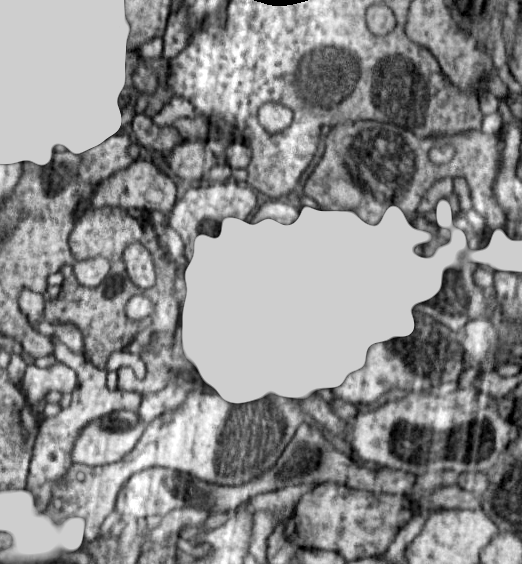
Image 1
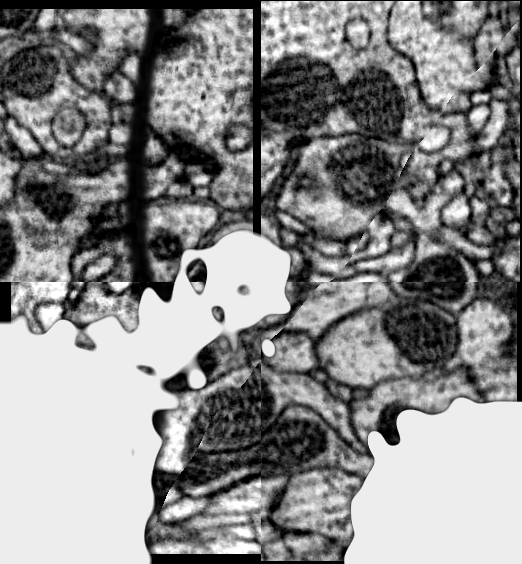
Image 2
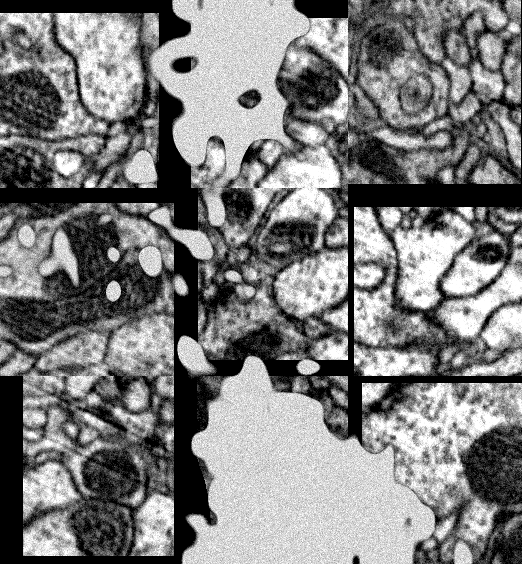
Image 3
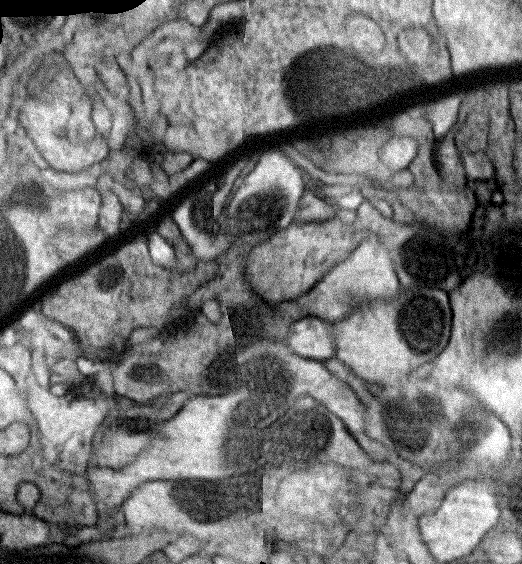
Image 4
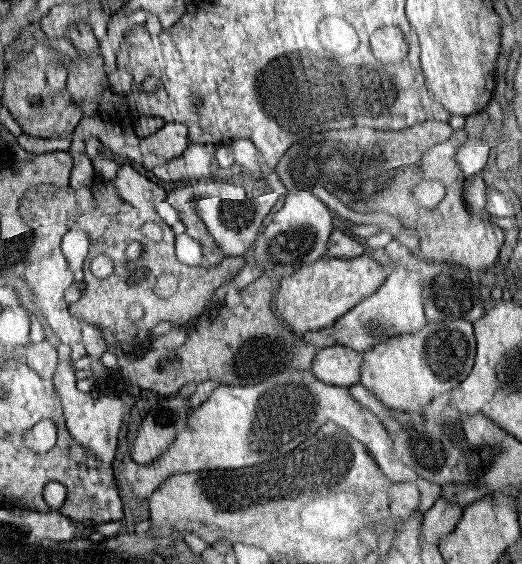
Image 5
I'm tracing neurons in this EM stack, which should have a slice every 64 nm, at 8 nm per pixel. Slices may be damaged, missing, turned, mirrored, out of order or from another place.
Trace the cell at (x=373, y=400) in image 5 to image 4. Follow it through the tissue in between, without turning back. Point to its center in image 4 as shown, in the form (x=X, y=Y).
(x=336, y=366)

